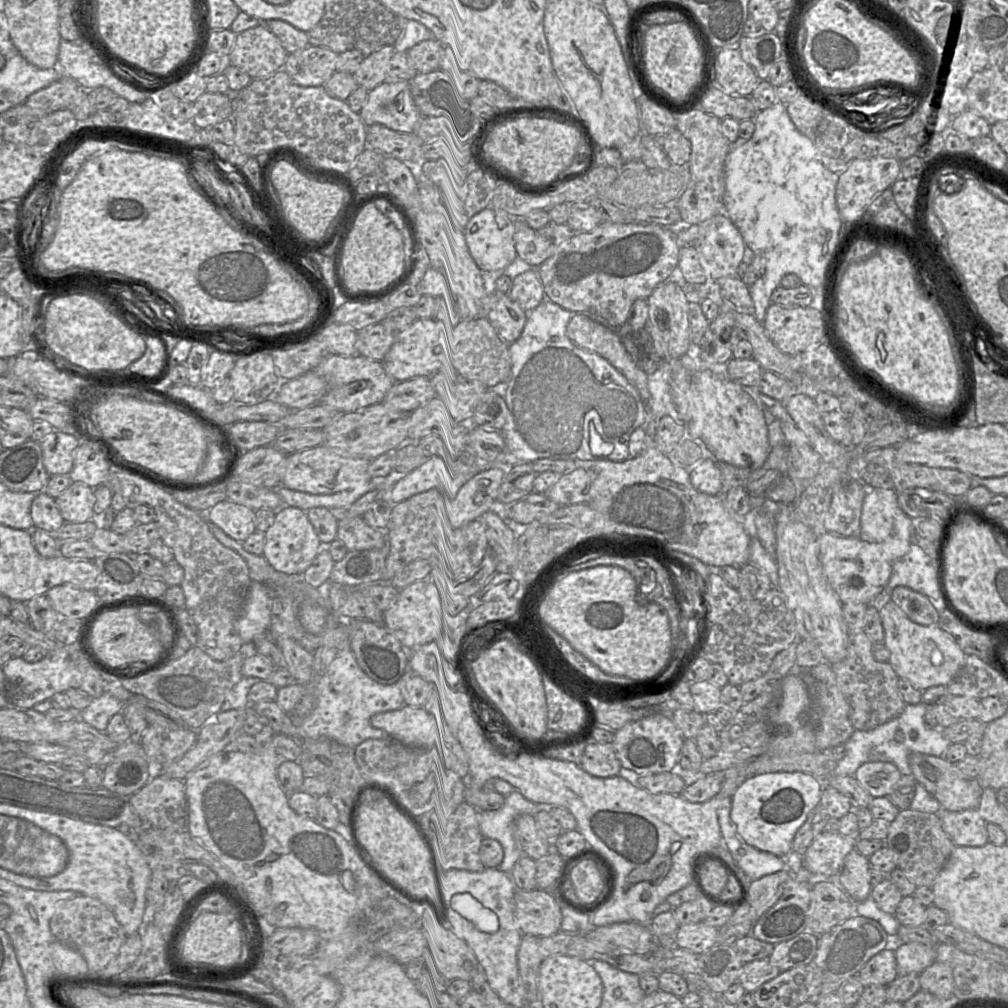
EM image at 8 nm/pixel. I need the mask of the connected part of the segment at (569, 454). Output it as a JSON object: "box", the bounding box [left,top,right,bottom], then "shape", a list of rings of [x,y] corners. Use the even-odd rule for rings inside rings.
{"box":[488,299,647,468],"shape":[[[545,299],[529,312],[520,337],[509,344],[511,376],[508,381],[490,387],[488,391],[500,394],[506,401],[508,417],[501,433],[505,451],[501,458],[490,464],[508,468],[538,459],[554,460],[609,460],[623,462],[630,458],[629,439],[647,419],[647,403],[637,388],[608,360],[575,344],[566,333],[574,312]],[[599,434],[613,445],[612,453],[595,456],[590,449],[590,437]]]}

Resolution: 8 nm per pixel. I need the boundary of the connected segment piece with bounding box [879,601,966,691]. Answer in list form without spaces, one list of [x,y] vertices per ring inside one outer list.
[[[893,602],[879,610],[884,629],[883,643],[890,652],[888,663],[899,679],[906,680],[915,688],[924,691],[930,687],[947,686],[962,668],[966,654],[955,638],[938,624],[920,625],[911,621]]]

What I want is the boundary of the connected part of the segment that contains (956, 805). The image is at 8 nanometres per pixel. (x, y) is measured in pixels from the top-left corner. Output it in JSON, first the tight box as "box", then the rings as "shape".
{"box":[911,753,983,811],"shape":[[[912,753],[911,775],[941,804],[942,811],[976,809],[983,788],[942,757]]]}

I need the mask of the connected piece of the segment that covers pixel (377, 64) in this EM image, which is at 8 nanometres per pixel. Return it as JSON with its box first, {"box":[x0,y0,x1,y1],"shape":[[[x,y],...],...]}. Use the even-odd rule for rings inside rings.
{"box":[352,46,395,91],"shape":[[[384,46],[366,56],[352,74],[358,86],[370,91],[386,81],[390,60],[395,52],[393,46]]]}

